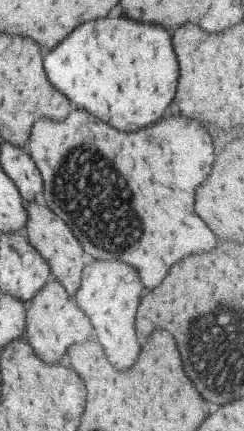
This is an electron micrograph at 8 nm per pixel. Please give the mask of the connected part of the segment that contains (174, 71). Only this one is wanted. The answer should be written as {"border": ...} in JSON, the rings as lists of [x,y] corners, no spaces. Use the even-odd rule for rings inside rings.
{"border":[[[105,18],[79,26],[57,48],[53,48],[45,56],[45,72],[53,88],[71,98],[75,106],[91,112],[121,132],[135,132],[137,128],[155,124],[165,114],[177,90],[179,64],[165,28],[155,24],[137,24],[129,18]]]}

